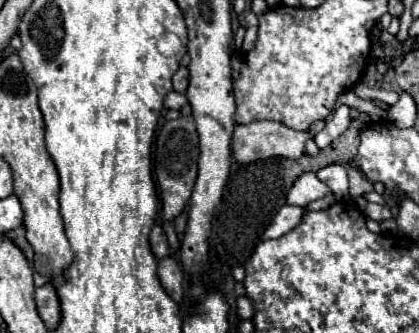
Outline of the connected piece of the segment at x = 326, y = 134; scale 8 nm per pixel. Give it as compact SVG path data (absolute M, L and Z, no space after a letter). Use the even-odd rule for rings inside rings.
M345 105L337 107L337 109L335 109L335 113L329 117L327 127L315 135L315 141L317 141L317 143L321 143L321 141L323 141L323 145L319 145L321 149L329 147L337 137L341 137L341 135L347 131L349 123L351 123L349 107L345 107Z

